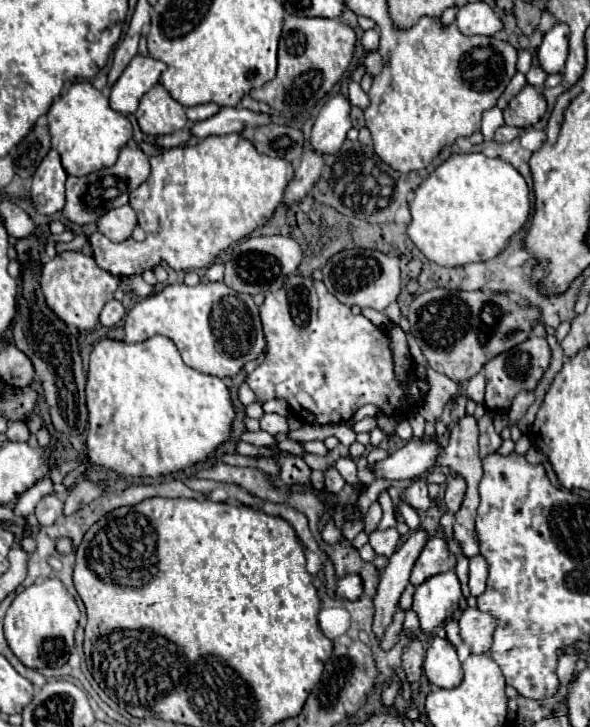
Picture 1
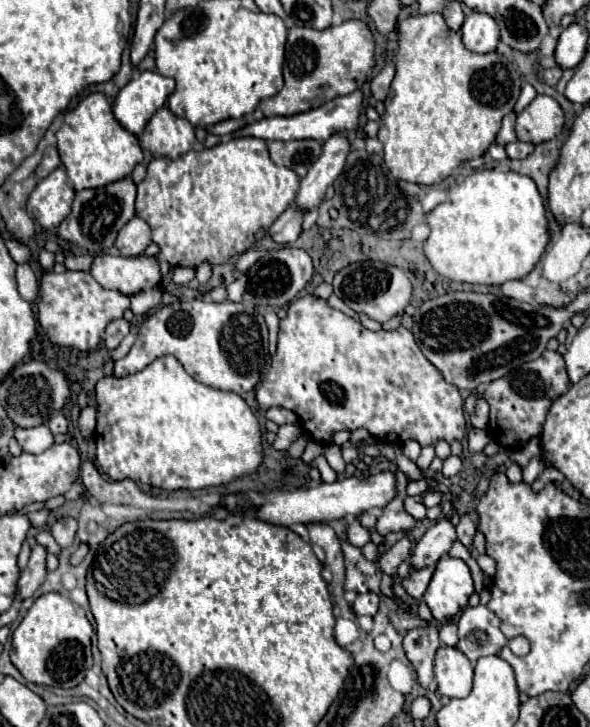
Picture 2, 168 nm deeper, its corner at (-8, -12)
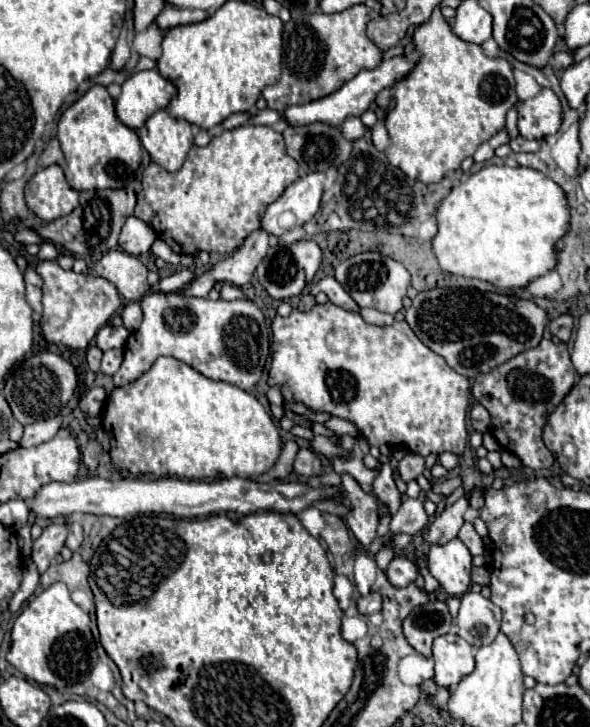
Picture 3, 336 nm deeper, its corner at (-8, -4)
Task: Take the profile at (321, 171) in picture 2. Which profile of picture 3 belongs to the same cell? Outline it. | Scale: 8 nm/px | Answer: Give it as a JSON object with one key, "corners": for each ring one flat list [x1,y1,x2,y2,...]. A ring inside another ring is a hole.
{"corners":[[314,172,298,178,284,194,268,206,260,228,274,238,280,238,294,226,304,226,320,208,324,174]]}

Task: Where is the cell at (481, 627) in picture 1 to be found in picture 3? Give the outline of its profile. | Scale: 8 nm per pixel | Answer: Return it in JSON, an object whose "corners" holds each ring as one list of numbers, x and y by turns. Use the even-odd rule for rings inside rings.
{"corners":[[466,592,462,594,460,602,460,612,456,616,456,624,460,628,458,634,476,648,492,644,500,632,500,608,480,592]]}

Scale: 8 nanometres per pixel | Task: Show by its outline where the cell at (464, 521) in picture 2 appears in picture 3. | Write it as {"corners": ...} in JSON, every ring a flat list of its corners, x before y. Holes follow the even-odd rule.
{"corners":[[466,522,466,524,460,528,458,538,468,546,468,550,470,550,472,556,480,556,480,554,484,552,484,542,482,542,482,538,478,536,478,532,474,530,474,526,472,526,470,522]]}

